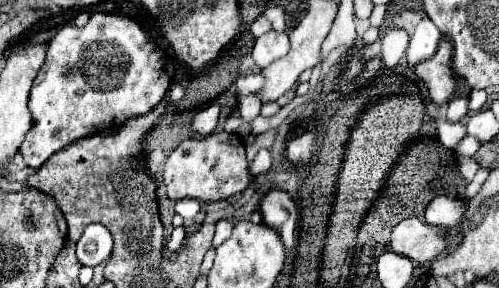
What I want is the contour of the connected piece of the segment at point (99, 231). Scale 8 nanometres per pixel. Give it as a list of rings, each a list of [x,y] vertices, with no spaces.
[[[91,223],[85,227],[83,235],[77,241],[77,259],[81,265],[97,267],[111,255],[111,247],[113,247],[111,233],[103,225]]]

